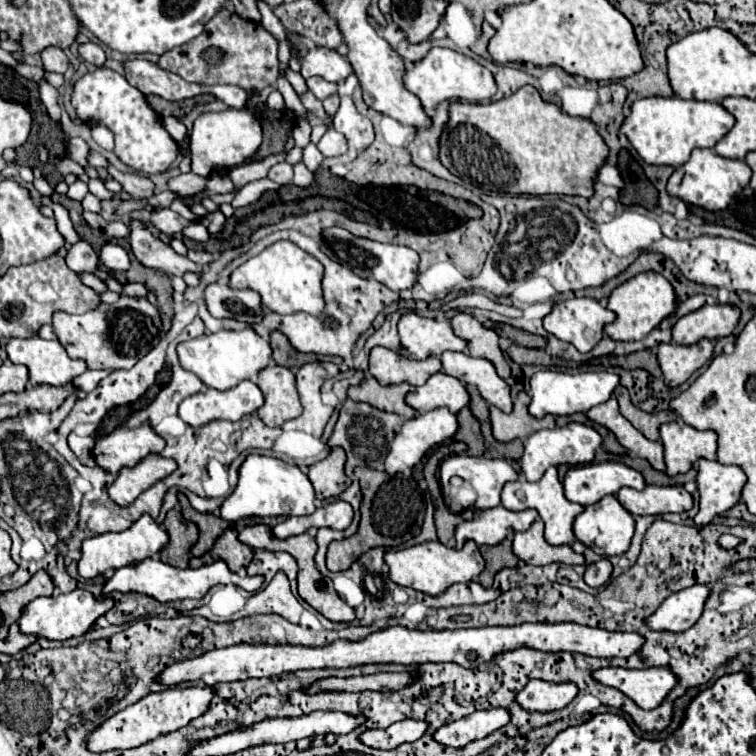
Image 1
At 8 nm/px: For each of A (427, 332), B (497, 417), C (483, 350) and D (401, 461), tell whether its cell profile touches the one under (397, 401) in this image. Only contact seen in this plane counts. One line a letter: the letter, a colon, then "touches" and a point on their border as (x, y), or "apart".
A: apart
B: apart
C: apart
D: touches (413, 417)

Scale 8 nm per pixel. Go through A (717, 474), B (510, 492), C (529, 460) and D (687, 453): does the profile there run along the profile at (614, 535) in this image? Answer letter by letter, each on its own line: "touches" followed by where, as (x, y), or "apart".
A: apart
B: touches (573, 523)
C: apart
D: apart

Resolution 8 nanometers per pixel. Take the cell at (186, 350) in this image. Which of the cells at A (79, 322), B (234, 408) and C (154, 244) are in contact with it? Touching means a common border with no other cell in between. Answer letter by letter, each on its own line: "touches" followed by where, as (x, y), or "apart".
A: apart
B: touches (231, 388)
C: apart

